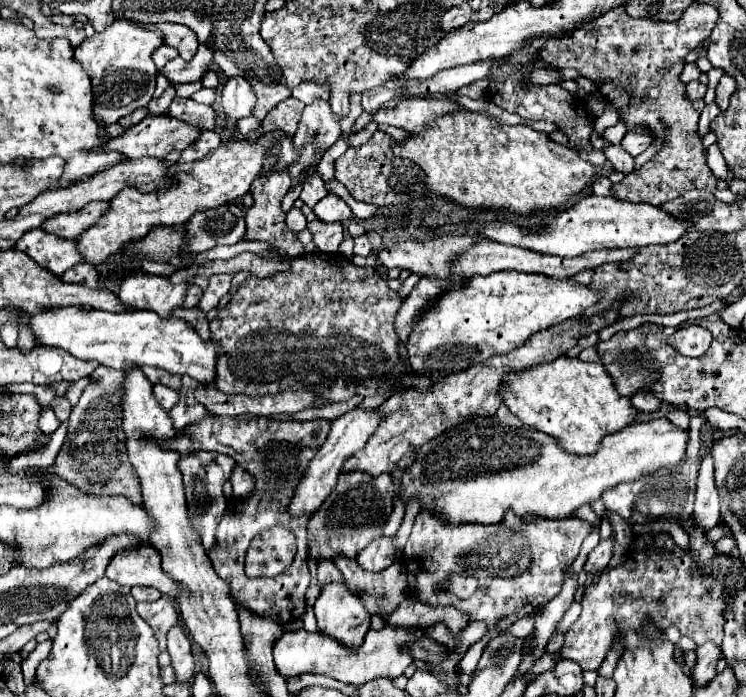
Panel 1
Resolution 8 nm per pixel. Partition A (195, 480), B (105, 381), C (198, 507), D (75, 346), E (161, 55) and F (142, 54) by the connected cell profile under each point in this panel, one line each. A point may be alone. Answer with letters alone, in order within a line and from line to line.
A C
B
D
E
F

